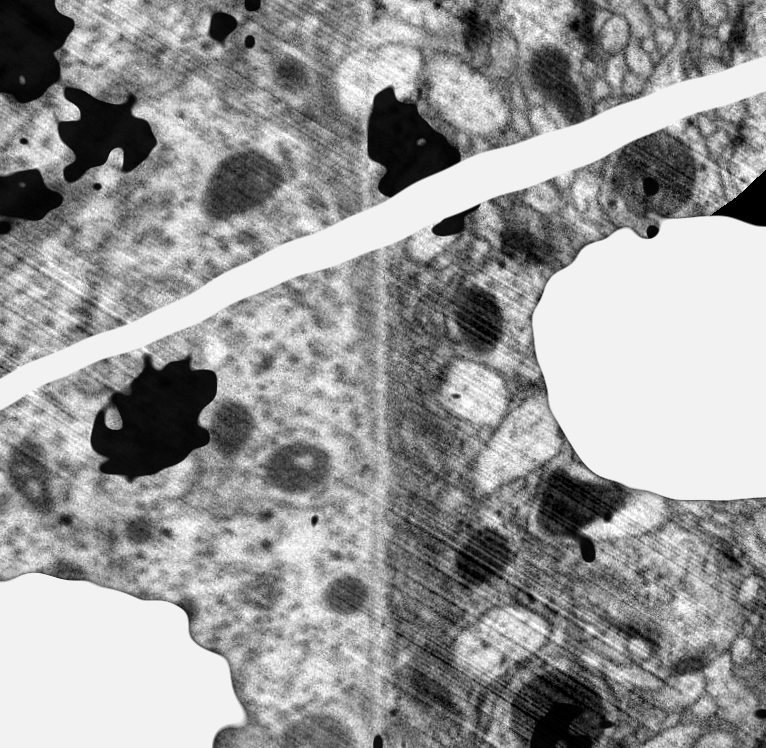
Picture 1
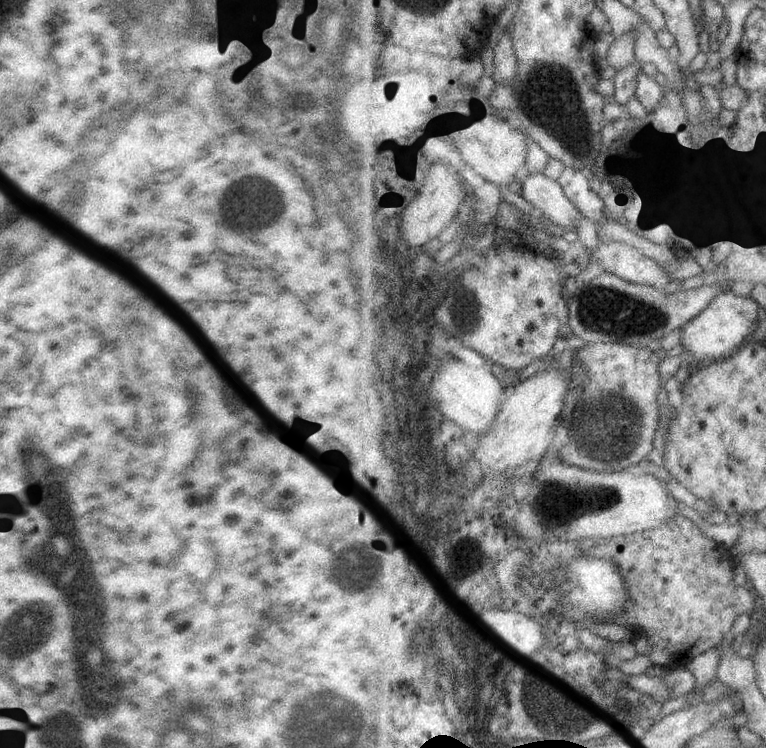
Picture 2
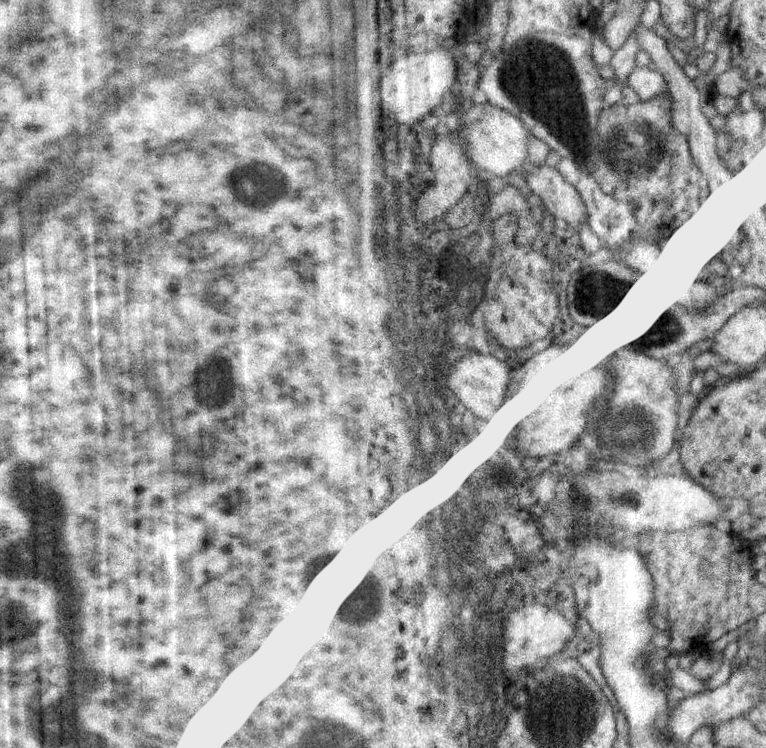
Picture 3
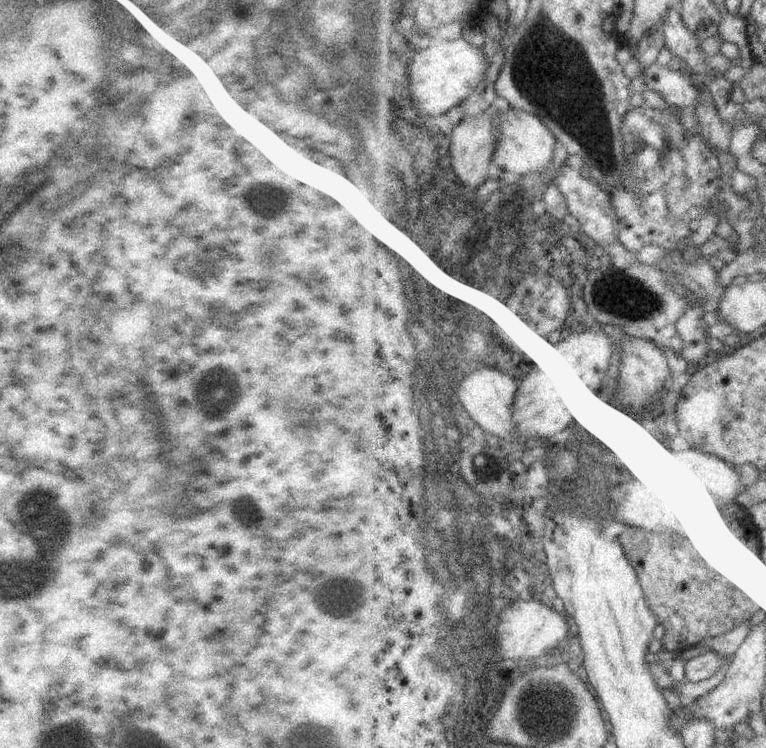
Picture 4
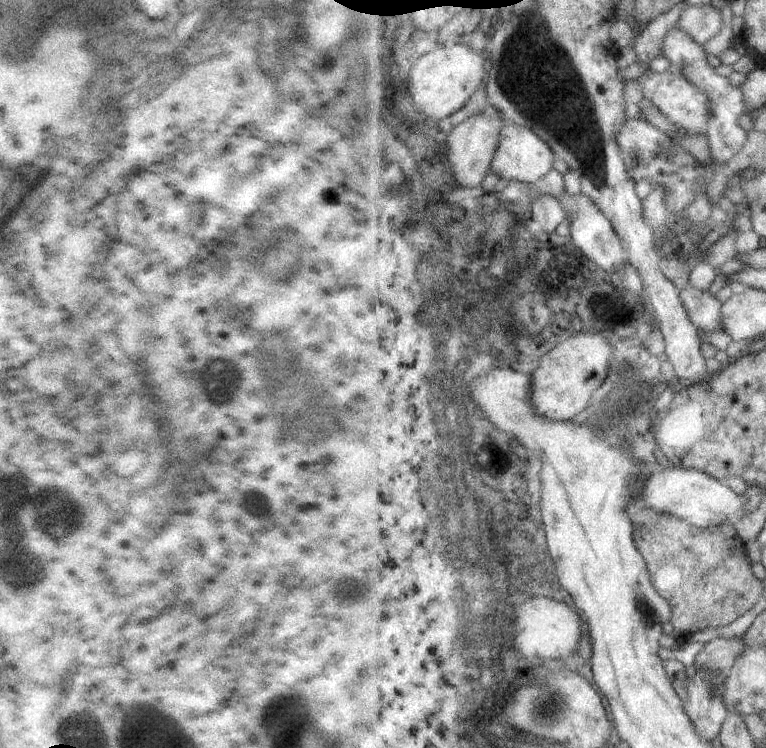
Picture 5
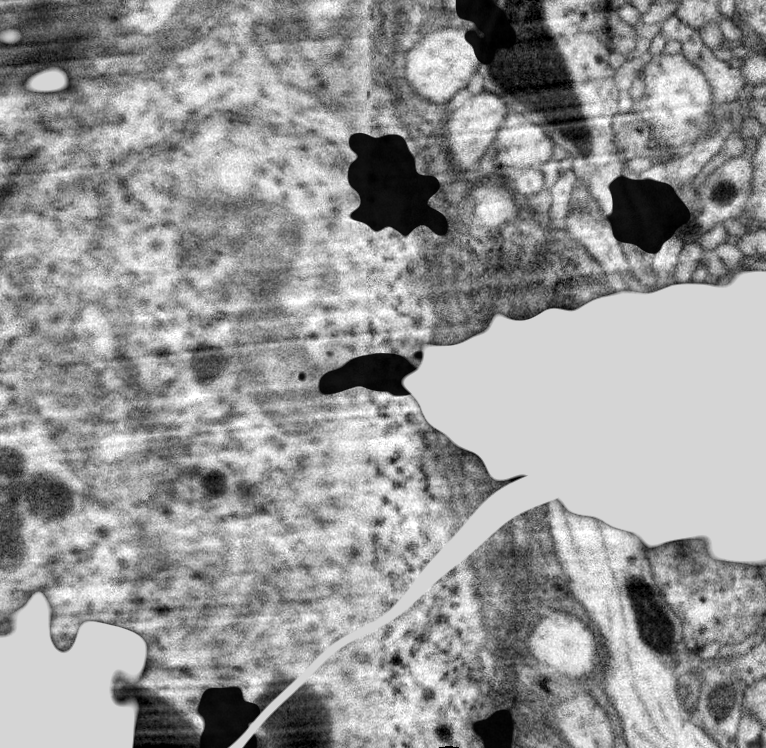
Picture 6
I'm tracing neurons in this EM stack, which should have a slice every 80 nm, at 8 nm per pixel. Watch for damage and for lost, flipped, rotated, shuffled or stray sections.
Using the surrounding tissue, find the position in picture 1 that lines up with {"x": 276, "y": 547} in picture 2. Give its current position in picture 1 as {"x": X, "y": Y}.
{"x": 270, "y": 576}

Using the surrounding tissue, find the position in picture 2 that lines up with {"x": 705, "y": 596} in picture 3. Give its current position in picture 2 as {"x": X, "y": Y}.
{"x": 691, "y": 601}

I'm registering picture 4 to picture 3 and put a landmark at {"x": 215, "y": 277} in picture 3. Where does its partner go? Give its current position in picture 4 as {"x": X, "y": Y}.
{"x": 223, "y": 295}

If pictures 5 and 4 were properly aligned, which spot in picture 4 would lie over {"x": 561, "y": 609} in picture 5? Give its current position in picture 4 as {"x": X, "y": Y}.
{"x": 556, "y": 615}

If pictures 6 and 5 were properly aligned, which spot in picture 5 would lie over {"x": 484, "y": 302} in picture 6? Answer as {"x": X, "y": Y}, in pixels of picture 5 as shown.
{"x": 494, "y": 315}

